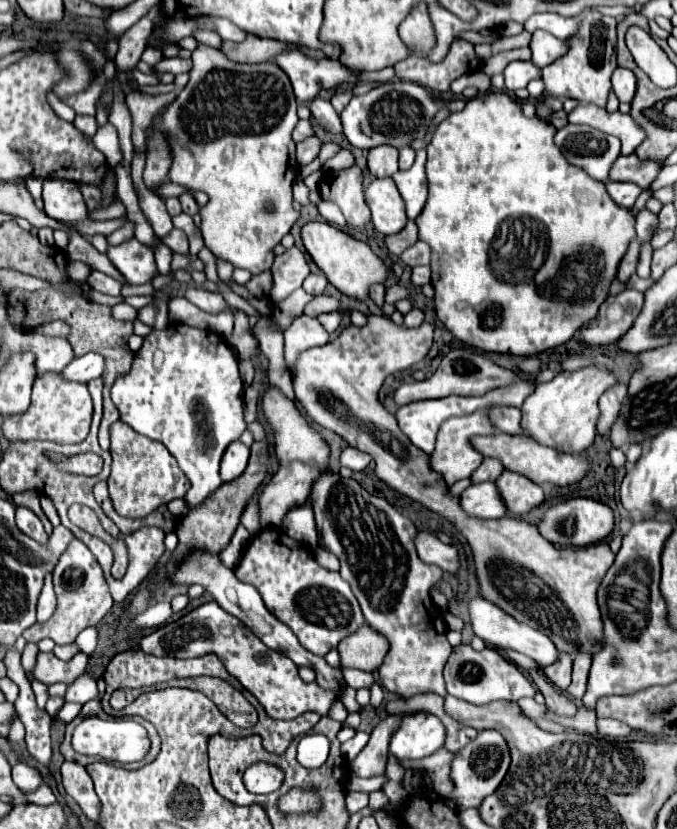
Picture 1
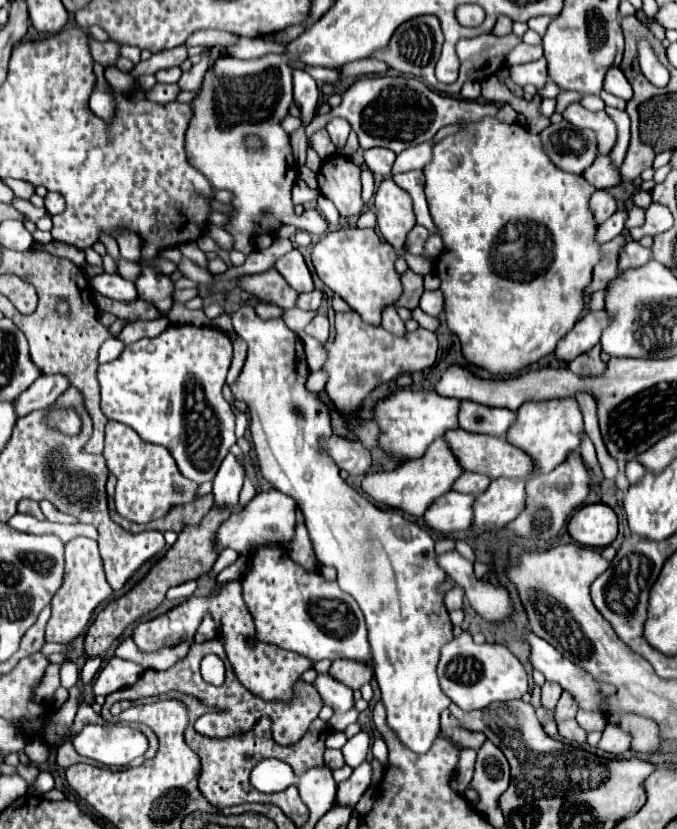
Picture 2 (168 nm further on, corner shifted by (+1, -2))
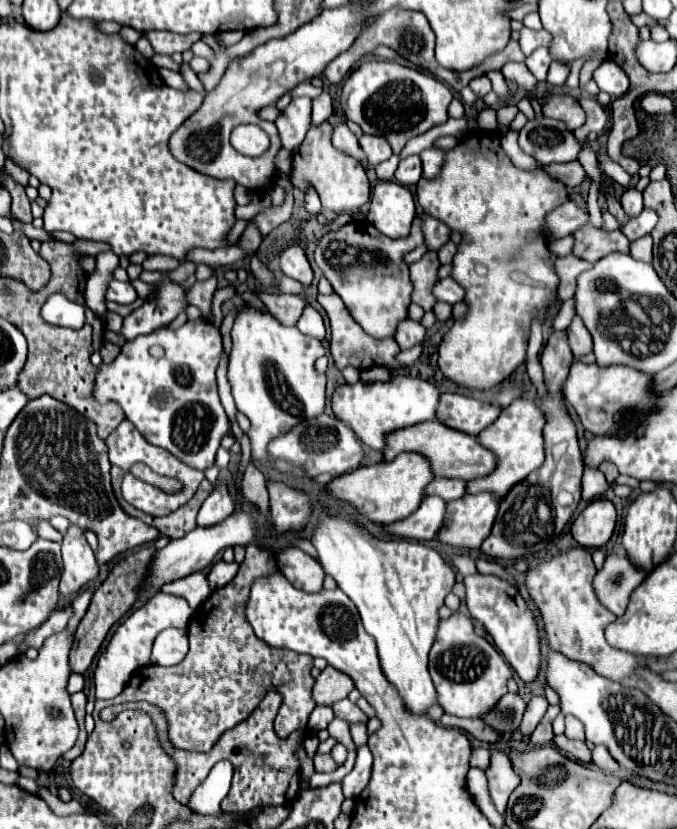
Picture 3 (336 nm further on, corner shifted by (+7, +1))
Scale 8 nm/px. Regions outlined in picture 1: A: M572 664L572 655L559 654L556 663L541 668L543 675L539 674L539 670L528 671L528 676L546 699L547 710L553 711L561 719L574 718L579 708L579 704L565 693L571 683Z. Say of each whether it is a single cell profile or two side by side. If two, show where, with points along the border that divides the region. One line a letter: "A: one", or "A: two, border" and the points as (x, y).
A: two, border (542, 675), (552, 685), (564, 692)

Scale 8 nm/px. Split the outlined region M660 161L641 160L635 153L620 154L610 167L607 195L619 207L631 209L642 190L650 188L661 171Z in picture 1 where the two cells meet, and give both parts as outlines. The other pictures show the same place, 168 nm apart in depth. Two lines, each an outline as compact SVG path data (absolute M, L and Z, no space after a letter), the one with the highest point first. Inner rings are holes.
M635 153L620 154L610 167L609 182L634 183L647 190L661 171L661 164L660 161L641 160Z
M606 182L607 195L619 207L631 209L638 195L642 193L642 188L634 183Z

